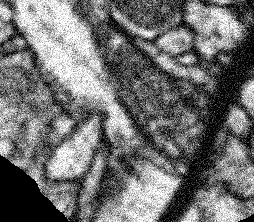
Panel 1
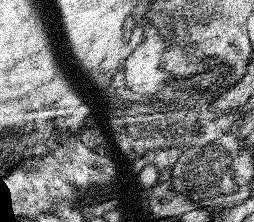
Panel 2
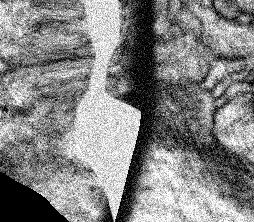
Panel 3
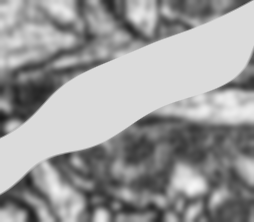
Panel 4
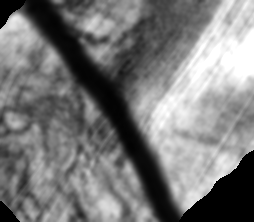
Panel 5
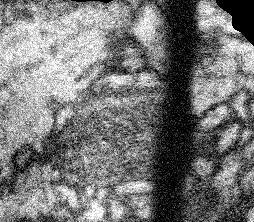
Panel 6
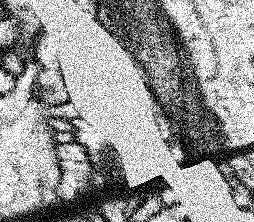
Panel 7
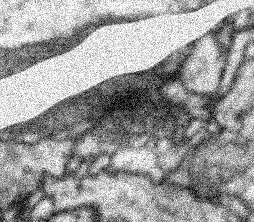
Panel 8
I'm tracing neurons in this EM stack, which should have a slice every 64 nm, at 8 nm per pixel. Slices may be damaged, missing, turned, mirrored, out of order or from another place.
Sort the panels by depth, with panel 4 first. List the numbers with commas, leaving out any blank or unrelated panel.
4, 1, 6, 2, 3, 5, 8, 7

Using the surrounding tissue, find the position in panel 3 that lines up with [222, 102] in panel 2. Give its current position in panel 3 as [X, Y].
[117, 68]

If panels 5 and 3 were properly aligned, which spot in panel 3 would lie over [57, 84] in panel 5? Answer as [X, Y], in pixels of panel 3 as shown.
[166, 24]

